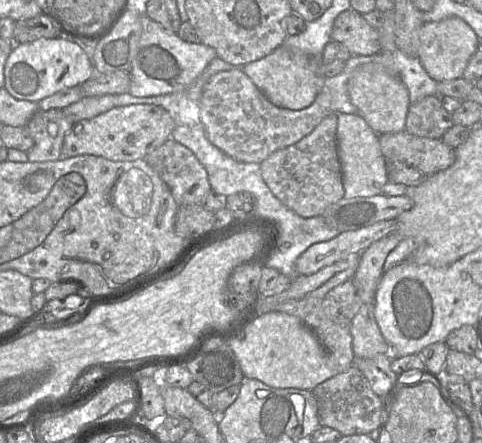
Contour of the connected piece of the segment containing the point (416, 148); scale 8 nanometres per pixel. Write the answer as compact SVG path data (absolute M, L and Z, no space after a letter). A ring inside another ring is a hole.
M392 132L379 135L379 144L385 160L388 182L416 187L435 173L449 168L456 159L455 149L441 139L418 137L407 133Z

